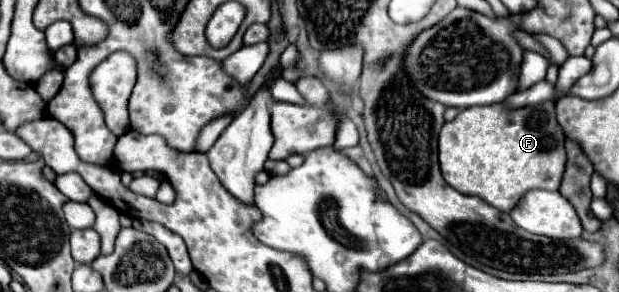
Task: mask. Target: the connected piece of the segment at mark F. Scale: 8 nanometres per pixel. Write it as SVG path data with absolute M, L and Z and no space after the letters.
M553 101L521 109L511 109L503 103L469 107L441 129L441 173L457 191L477 195L499 211L509 213L517 199L531 189L559 189L567 163L563 143L565 133L555 121Z

